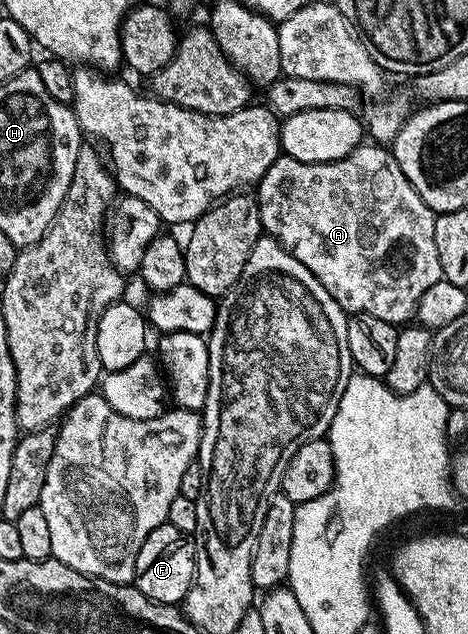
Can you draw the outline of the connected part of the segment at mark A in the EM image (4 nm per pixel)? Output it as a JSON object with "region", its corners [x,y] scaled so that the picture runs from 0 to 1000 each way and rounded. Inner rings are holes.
{"region":[[[774,224],[741,249],[697,259],[639,256],[603,243],[562,274],[545,308],[560,361],[690,445],[699,464],[739,495],[774,492],[842,514],[863,513],[889,500],[895,470],[944,442],[938,394],[929,394],[934,341],[870,287],[829,232]]]}

